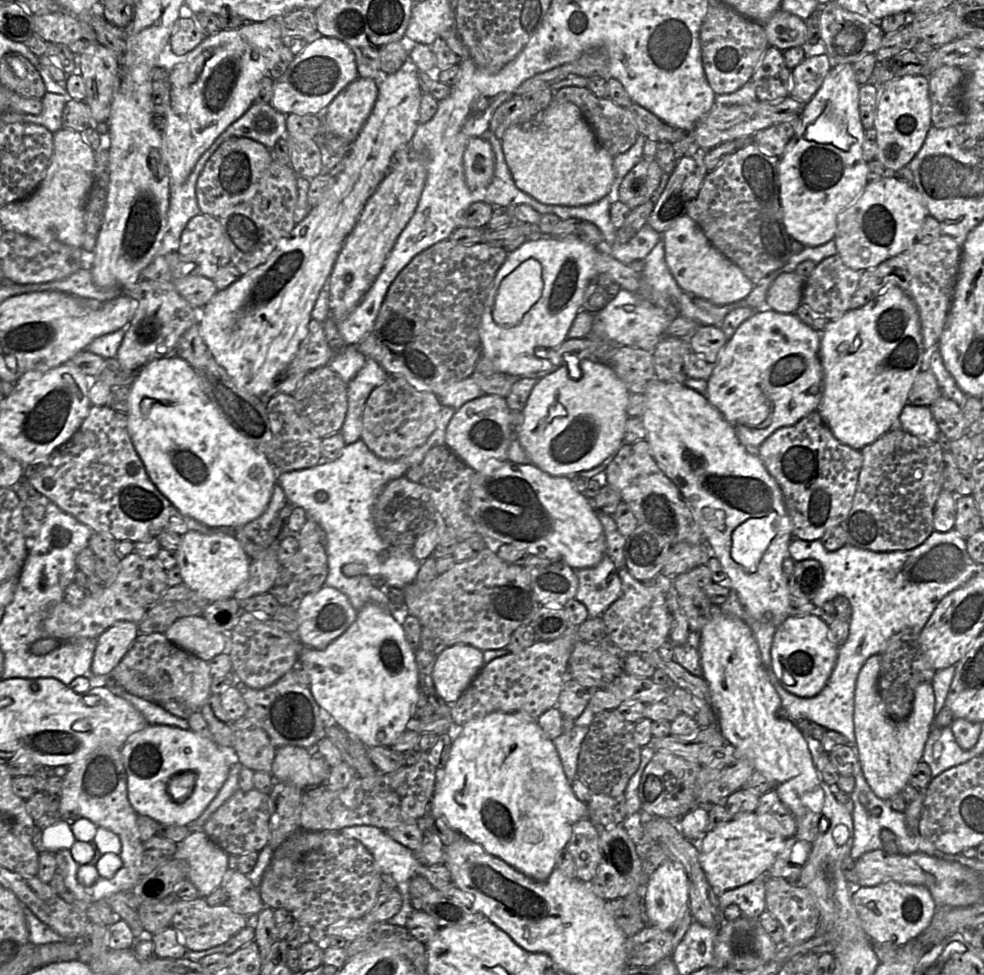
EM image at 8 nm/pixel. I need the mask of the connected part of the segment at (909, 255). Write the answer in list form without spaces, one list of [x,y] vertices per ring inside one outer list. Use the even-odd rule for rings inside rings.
[[[941,234],[929,244],[918,241],[905,252],[885,260],[874,268],[861,272],[859,288],[868,288],[879,294],[889,286],[901,288],[916,305],[924,349],[931,354],[945,327],[959,275],[961,246],[949,235]]]

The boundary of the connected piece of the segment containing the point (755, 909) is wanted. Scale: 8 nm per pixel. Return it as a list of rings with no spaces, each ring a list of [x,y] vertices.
[[[763,875],[745,885],[727,890],[718,897],[720,911],[731,904],[739,906],[742,916],[751,921],[758,921],[766,910],[766,875]]]

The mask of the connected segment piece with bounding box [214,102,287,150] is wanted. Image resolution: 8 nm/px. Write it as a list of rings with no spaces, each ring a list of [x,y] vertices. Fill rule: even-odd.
[[[254,102],[248,110],[214,141],[220,140],[220,144],[230,138],[246,137],[259,142],[268,149],[272,149],[277,141],[287,134],[286,115],[274,109],[270,103]]]

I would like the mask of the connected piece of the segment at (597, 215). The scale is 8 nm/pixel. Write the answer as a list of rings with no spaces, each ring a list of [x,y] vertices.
[[[606,195],[599,201],[578,207],[553,205],[553,207],[538,206],[537,212],[543,214],[555,214],[561,220],[577,218],[588,221],[596,225],[601,231],[604,241],[612,246],[616,239],[617,229],[613,226],[610,219],[610,206],[614,201]]]

